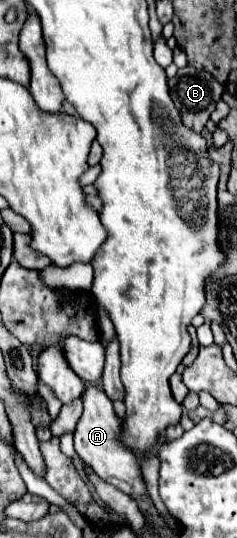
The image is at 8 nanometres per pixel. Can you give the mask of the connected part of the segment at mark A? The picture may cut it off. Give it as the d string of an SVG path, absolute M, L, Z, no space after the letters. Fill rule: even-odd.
M87 384L85 392L81 396L83 400L83 414L77 422L77 430L75 430L75 450L81 456L81 460L93 468L93 472L113 484L115 488L119 488L121 492L129 494L131 498L139 498L145 494L145 482L139 470L139 462L135 456L131 456L131 450L127 450L123 444L119 444L119 428L121 428L121 420L117 418L117 414L113 412L113 404L107 398L107 394L93 386Z

